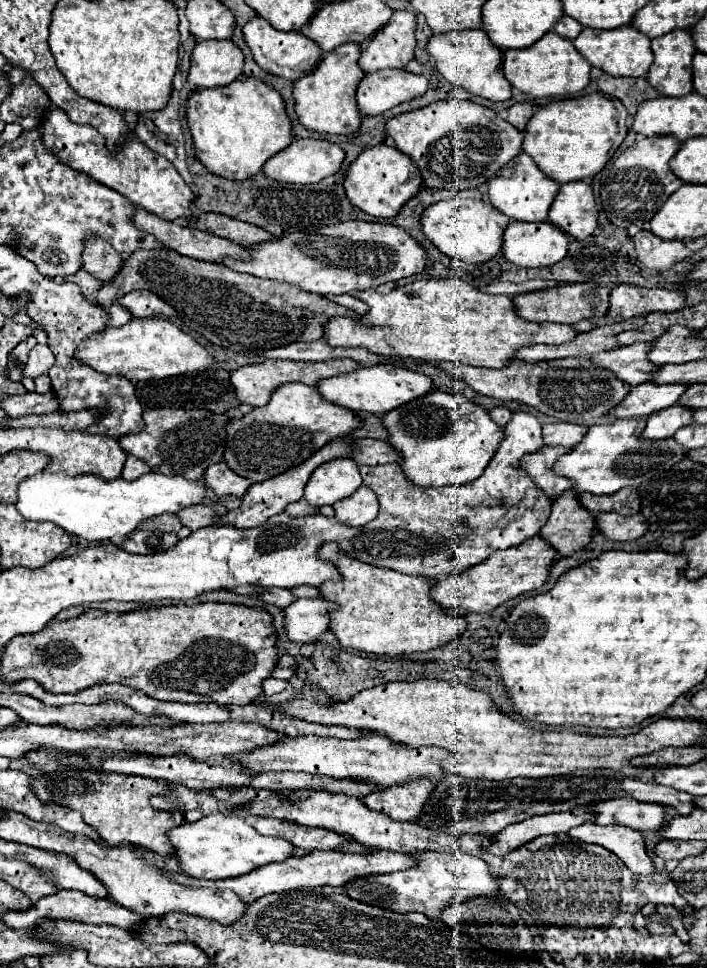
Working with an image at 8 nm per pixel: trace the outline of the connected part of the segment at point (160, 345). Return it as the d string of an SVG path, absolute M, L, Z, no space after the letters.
M131 319L123 327L107 327L107 331L85 339L75 357L107 375L121 375L131 381L165 379L215 367L219 361L189 333L181 331L167 319Z

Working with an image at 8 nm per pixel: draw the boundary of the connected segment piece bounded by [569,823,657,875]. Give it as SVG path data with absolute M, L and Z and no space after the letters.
M585 823L585 825L579 825L575 829L569 831L571 837L583 841L583 843L595 843L595 845L601 845L605 849L609 849L611 853L615 853L635 875L655 875L657 869L645 849L645 839L639 831L635 829L625 829L623 825L607 825L607 827L601 827L597 823Z

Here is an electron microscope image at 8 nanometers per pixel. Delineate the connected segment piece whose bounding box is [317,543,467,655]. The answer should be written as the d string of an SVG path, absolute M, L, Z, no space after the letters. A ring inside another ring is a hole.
M325 543L319 557L333 563L341 573L341 581L325 581L317 587L325 601L337 605L331 615L329 631L335 633L341 647L351 647L375 655L407 655L429 651L459 637L467 623L463 617L447 615L431 601L429 591L433 581L419 575L403 575L399 571L361 563L347 553L341 553L337 543Z

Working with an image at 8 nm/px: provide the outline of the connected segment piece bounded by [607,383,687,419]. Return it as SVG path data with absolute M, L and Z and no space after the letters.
M651 383L635 385L631 387L629 395L623 401L619 401L619 405L615 405L607 415L617 419L647 417L653 411L675 405L685 387L687 385L651 385Z

